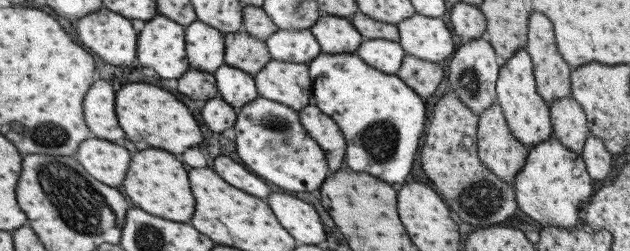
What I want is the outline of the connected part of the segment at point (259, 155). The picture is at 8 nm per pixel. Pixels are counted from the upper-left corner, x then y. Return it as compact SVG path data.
M258 96L236 110L235 150L254 174L290 192L312 192L322 184L328 174L324 152L298 124L296 110Z

